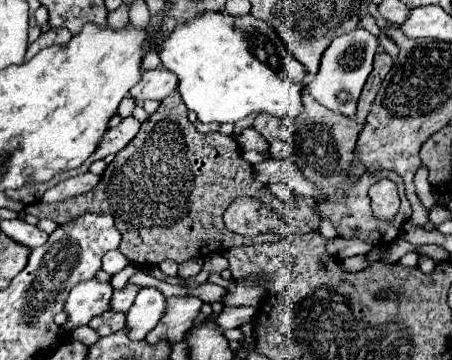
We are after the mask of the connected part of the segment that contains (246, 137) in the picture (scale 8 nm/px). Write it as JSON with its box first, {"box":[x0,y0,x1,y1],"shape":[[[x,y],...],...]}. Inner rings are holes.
{"box":[237,127,269,153],"shape":[[[253,127],[245,129],[239,137],[237,137],[237,143],[243,151],[259,151],[259,153],[267,153],[269,151],[269,145],[267,145],[267,139],[263,135],[259,135]]]}

